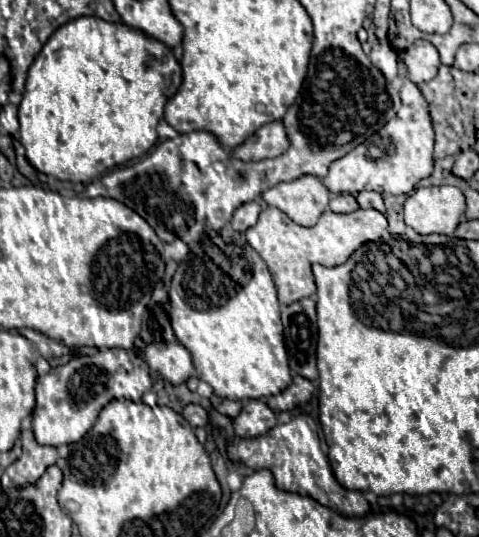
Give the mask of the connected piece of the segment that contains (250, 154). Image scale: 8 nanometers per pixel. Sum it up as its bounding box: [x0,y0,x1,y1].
[233,122,289,162]

